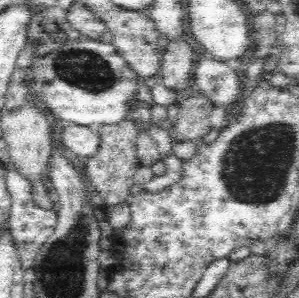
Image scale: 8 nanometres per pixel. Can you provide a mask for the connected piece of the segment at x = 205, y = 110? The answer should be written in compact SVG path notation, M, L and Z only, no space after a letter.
M196 93L178 103L179 113L169 129L172 140L191 140L198 142L213 127L210 112L214 103L204 93Z

